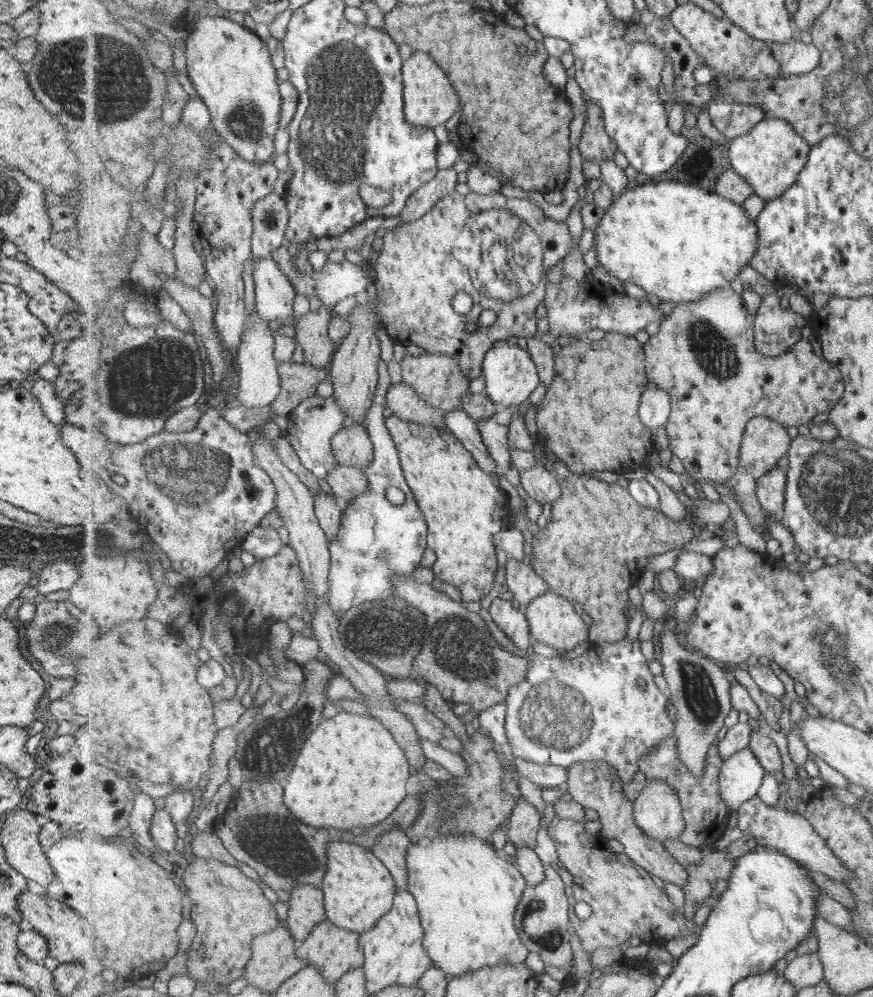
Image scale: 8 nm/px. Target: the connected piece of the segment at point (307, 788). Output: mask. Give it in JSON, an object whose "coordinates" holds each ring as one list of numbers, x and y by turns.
{"coordinates":[[342,711,325,719,303,745,291,775,283,784,283,802,297,819,317,828,339,828,359,832,389,818,405,800,411,776,409,758,391,731,378,719]]}

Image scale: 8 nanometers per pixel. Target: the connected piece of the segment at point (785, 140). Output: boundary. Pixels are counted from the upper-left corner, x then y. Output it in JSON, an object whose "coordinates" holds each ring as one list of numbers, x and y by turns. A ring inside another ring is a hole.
{"coordinates":[[764,118,749,134,729,141,731,168,746,178,756,189,756,194,766,202,783,196,796,182,800,172,809,162,812,145,786,120]]}

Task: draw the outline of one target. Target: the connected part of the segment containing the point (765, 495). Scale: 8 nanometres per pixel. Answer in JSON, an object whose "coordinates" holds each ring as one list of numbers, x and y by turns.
{"coordinates":[[779,467,756,480,756,493,762,508,777,520,784,518,788,473]]}

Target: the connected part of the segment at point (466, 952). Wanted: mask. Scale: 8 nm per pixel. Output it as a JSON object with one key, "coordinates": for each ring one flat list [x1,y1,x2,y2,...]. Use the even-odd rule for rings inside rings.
{"coordinates":[[442,833,441,836,423,838,417,844,411,844,407,859,408,889,418,902,425,929,425,948,434,962,433,966,442,968,448,981,469,971,501,965,502,960,515,965,527,960,530,950,517,932,515,913,528,880,517,866,495,851,492,844,477,836,449,836,448,833]]}

